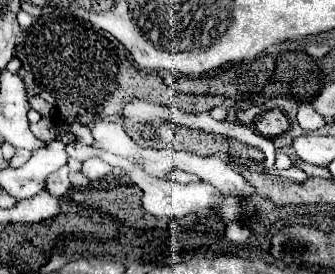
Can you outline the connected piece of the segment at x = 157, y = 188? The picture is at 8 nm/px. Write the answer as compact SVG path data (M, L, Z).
M79 141L67 145L67 154L69 158L79 159L82 162L88 158L99 155L99 158L104 161L106 160L110 166L116 167L118 165L123 167L127 171L131 181L134 184L138 184L138 186L142 188L142 192L144 192L144 196L142 196L142 208L144 208L148 214L156 216L156 218L180 218L182 214L200 212L200 210L208 208L208 206L218 198L218 194L220 194L214 186L204 184L204 182L202 182L202 184L182 186L182 184L178 184L178 182L174 182L174 180L168 180L168 178L156 180L156 178L144 176L144 171L137 168L128 159L122 158L122 156L116 156L115 154L110 154L109 152L104 152L103 150L98 150L97 148L85 145Z

